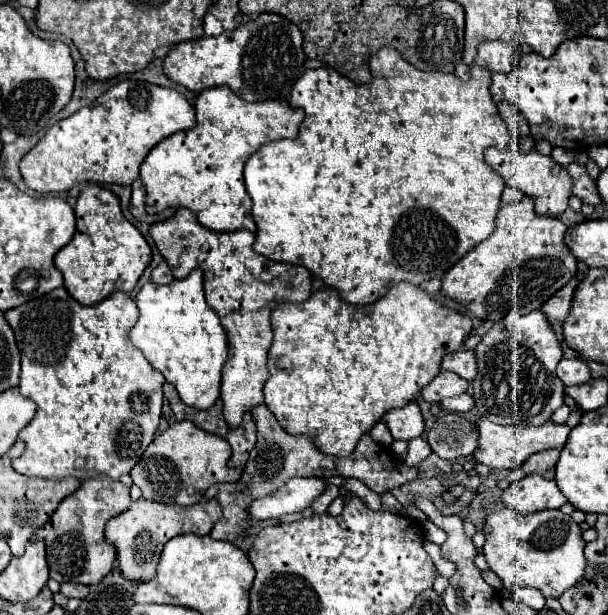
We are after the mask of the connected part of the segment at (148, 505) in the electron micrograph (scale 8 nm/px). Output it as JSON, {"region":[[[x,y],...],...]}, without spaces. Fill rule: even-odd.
{"region":[[[139,498],[137,502],[131,502],[131,506],[115,516],[113,520],[107,522],[105,528],[105,538],[109,544],[115,546],[117,550],[117,562],[121,574],[133,582],[149,582],[155,578],[155,570],[161,558],[161,550],[167,544],[167,540],[191,532],[191,534],[209,534],[215,522],[223,518],[221,506],[215,500],[201,502],[193,508],[181,508],[181,506],[171,506],[171,504],[161,504],[153,500],[143,500]]]}

